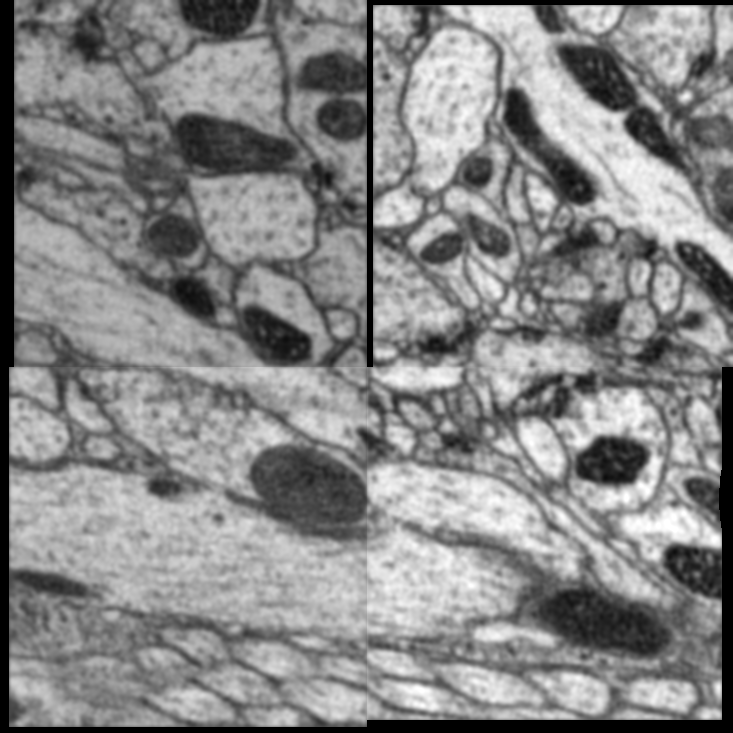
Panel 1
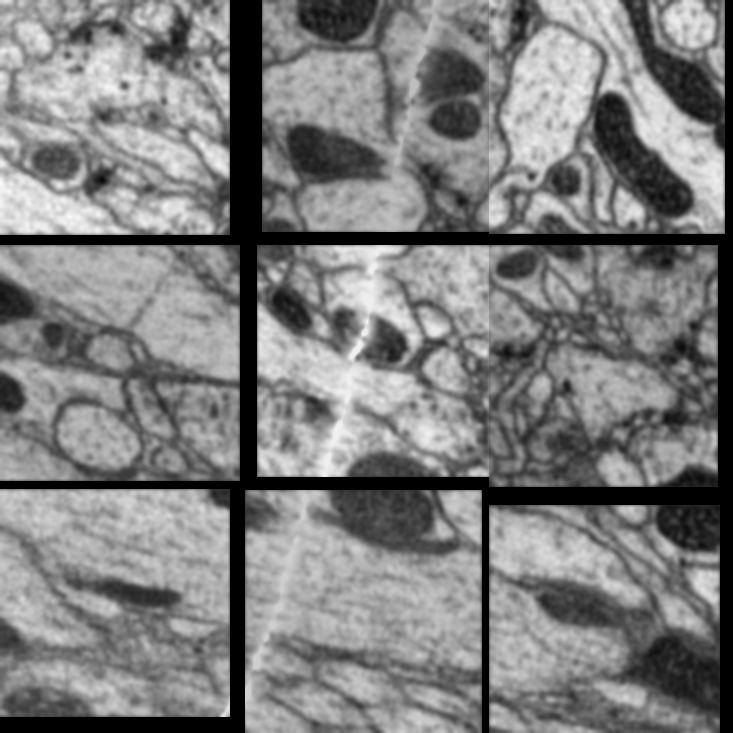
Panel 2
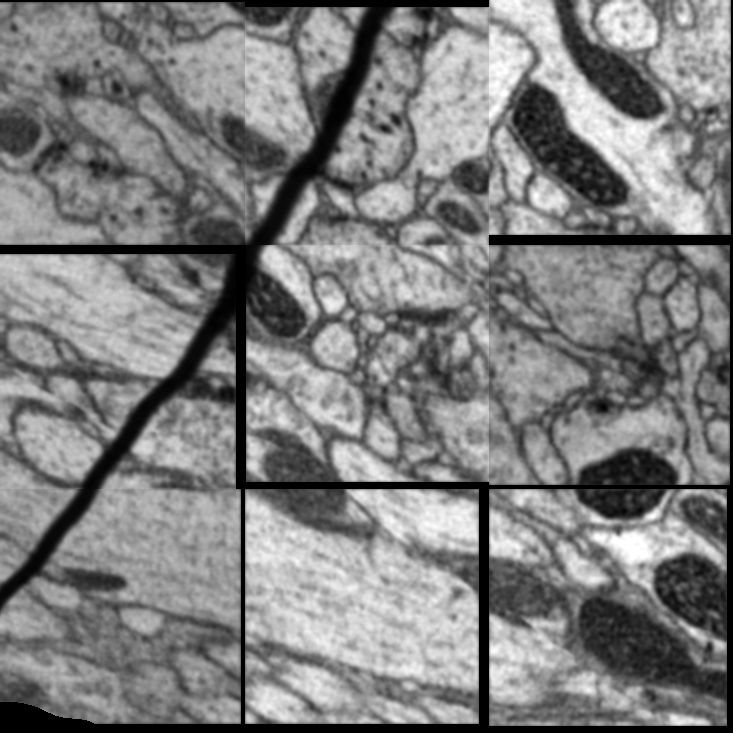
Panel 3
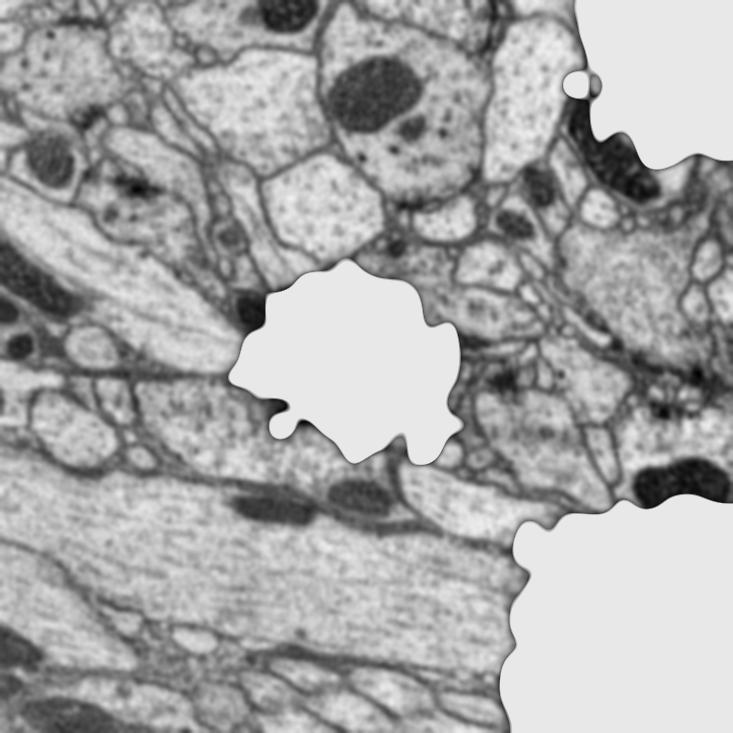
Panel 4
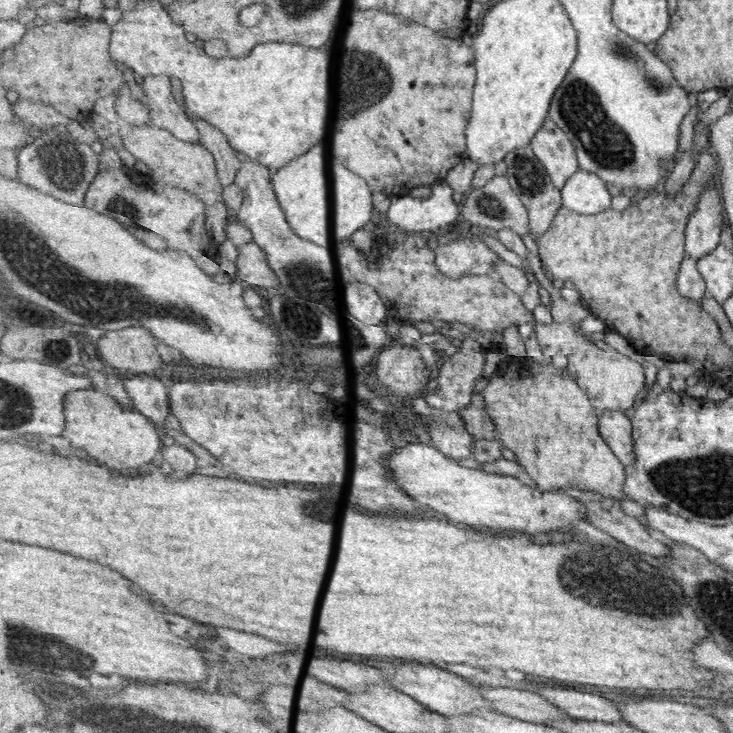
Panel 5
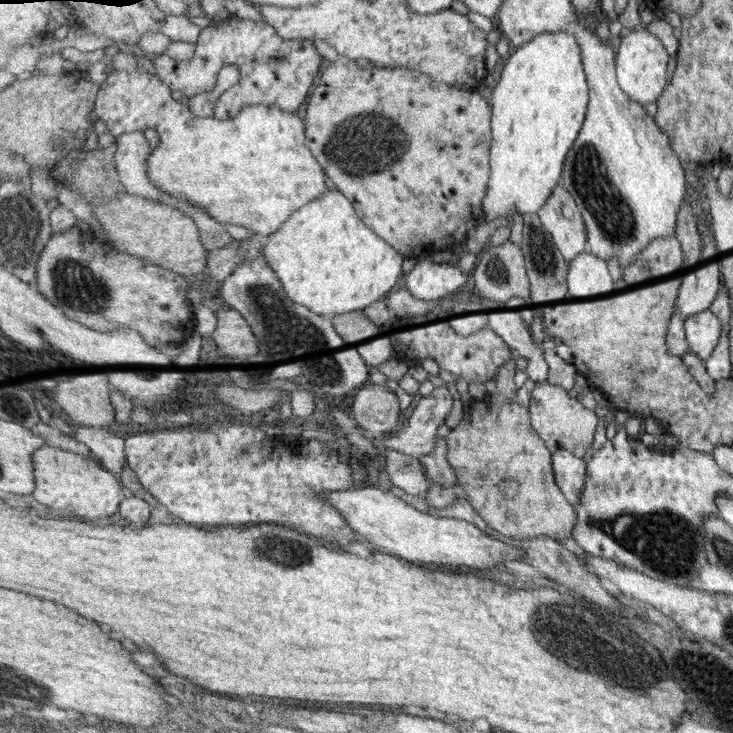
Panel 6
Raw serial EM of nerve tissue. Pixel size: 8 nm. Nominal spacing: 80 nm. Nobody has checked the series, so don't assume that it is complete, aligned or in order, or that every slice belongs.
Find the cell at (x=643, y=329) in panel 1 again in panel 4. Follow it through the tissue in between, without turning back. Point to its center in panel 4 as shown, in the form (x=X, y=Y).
(x=696, y=303)

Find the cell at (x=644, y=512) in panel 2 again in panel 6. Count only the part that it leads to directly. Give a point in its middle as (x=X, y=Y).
(x=571, y=474)

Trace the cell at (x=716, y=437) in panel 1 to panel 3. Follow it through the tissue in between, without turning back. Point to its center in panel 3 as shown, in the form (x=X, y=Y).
(x=723, y=437)

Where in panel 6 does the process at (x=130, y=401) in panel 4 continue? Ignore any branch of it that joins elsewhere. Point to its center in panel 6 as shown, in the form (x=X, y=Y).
(x=111, y=450)

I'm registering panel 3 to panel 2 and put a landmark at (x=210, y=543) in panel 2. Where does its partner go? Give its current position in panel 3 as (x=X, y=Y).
(x=148, y=522)

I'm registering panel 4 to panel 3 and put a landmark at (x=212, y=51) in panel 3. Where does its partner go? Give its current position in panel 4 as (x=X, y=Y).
(x=236, y=74)

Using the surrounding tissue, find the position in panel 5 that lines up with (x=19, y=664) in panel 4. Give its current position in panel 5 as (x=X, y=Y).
(x=61, y=669)

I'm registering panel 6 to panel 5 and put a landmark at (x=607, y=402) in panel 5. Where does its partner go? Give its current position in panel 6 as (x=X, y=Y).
(x=563, y=450)

